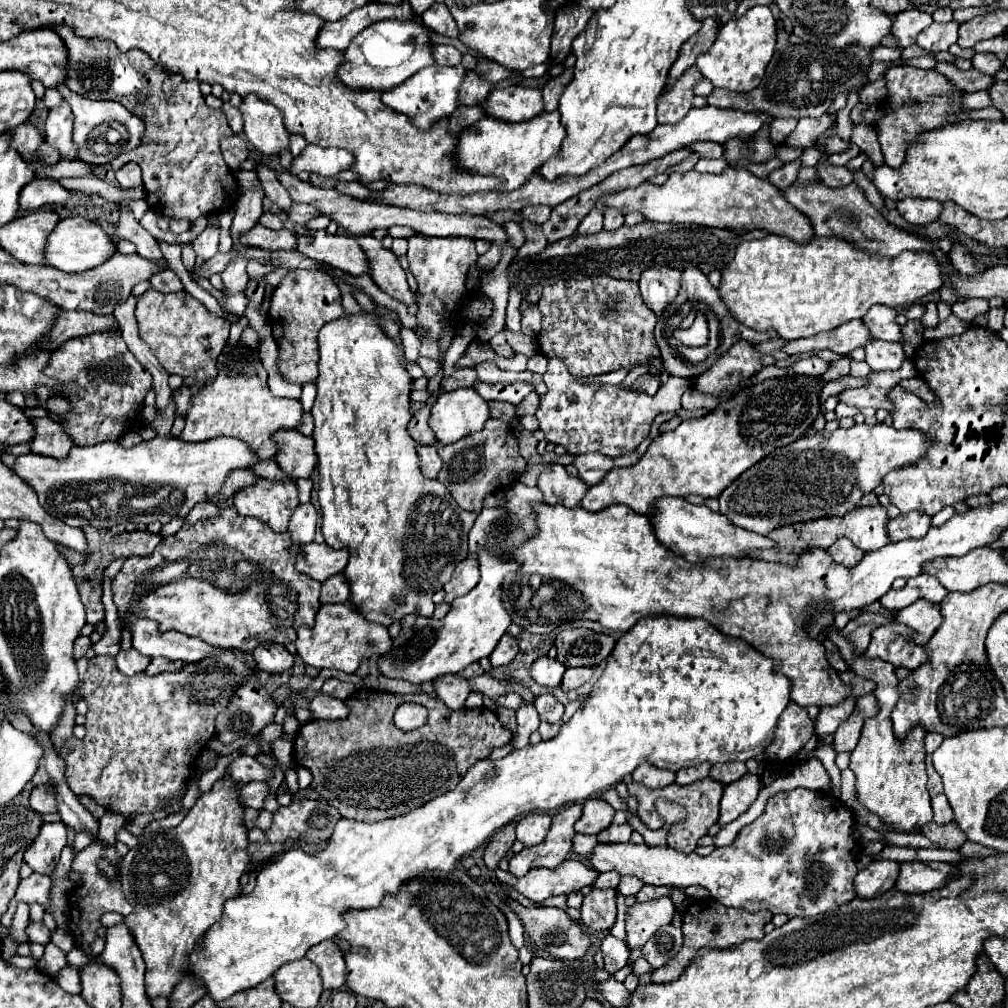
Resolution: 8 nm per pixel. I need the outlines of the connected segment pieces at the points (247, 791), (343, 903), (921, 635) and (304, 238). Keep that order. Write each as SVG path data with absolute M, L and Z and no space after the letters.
M247 783L239 787L239 803L243 807L253 807L253 809L261 809L263 801L269 793L269 785L267 783Z
M649 615L649 617L643 617L615 643L615 649L609 655L607 665L605 665L601 677L595 681L589 697L575 711L571 721L561 727L561 731L559 731L559 735L555 739L523 747L523 749L513 751L511 755L507 755L507 757L503 757L499 761L483 759L481 763L473 765L473 769L469 769L469 773L463 777L463 781L453 791L449 791L449 793L437 797L437 799L431 799L429 803L425 803L417 811L411 811L409 815L399 815L399 817L385 819L385 821L379 821L379 823L357 823L357 821L351 821L351 819L339 819L327 849L320 851L315 856L309 855L302 849L297 848L283 853L281 857L275 857L273 861L263 865L263 869L259 869L257 885L255 885L255 889L249 895L239 895L239 897L233 897L233 899L229 899L225 903L223 917L197 941L197 949L189 955L187 973L201 981L201 985L207 989L207 995L211 999L215 999L215 1001L229 999L237 991L251 989L251 987L259 985L261 981L269 979L281 965L305 957L309 947L319 945L325 939L333 939L345 927L345 921L343 921L343 913L345 911L377 907L385 893L395 893L399 889L399 885L405 883L405 879L411 879L413 875L417 875L421 871L435 871L435 869L439 869L439 871L453 871L455 863L461 857L465 857L471 851L475 851L477 847L481 847L497 829L501 829L505 823L521 817L523 813L527 815L527 813L533 813L533 811L555 811L555 809L561 809L563 805L569 805L569 803L583 803L585 799L597 795L601 789L609 789L609 787L617 785L619 781L623 781L623 777L627 773L631 773L635 767L639 767L641 763L651 763L651 765L655 765L659 769L679 771L681 767L693 767L693 765L699 765L699 763L705 763L705 761L709 761L709 763L727 763L727 761L747 761L747 759L753 759L755 755L759 755L773 741L777 719L785 711L785 707L787 707L787 703L791 699L789 693L791 693L789 679L785 675L781 675L779 671L775 671L775 663L771 659L761 655L757 649L749 647L749 643L745 643L743 639L735 639L735 637L723 635L713 625L709 625L705 619L689 619L689 617L675 617L675 615Z
M919 599L897 611L895 621L907 625L913 631L913 635L909 635L909 641L913 645L925 645L933 637L933 631L937 631L941 625L941 607Z
M325 229L321 231L305 231L297 239L297 249L329 267L349 271L351 275L361 275L365 271L365 255L357 247L355 237L349 235L331 235Z

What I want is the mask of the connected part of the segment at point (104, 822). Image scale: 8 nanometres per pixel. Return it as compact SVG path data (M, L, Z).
M107 811L107 813L101 817L99 823L101 823L101 837L103 837L103 841L107 841L109 845L113 845L113 843L115 843L115 833L117 833L117 829L121 829L121 827L125 825L125 817Z

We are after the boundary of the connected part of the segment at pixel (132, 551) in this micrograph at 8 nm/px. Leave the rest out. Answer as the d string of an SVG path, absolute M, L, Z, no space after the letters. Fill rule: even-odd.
M85 527L85 537L87 537L87 547L89 551L87 553L79 553L79 551L73 551L73 549L67 549L67 547L57 547L71 571L73 571L73 577L75 577L75 583L77 583L77 589L79 589L79 595L81 595L81 601L85 605L85 611L87 611L87 623L91 625L97 625L103 621L105 613L103 613L103 603L101 603L101 583L99 583L99 577L101 573L107 569L107 565L115 559L127 559L127 557L147 557L153 553L155 545L161 543L161 537L159 535L153 535L153 533L147 533L147 531L133 531L133 533L119 533L119 535L113 535L109 533L107 529L91 529L91 527Z

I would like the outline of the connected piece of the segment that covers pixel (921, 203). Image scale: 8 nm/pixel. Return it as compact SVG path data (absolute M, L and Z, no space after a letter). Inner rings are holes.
M903 199L897 203L897 211L913 225L927 225L939 219L941 203L933 199Z

